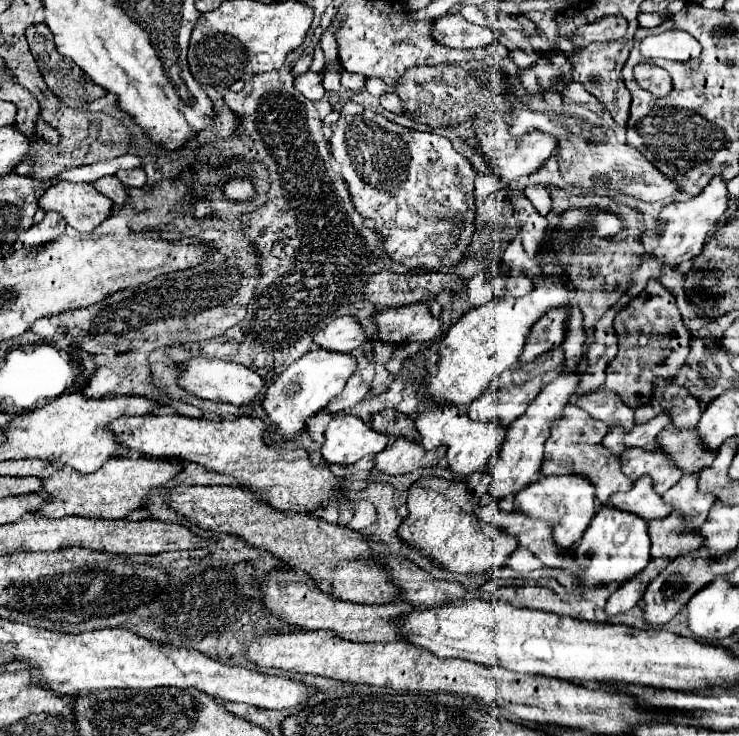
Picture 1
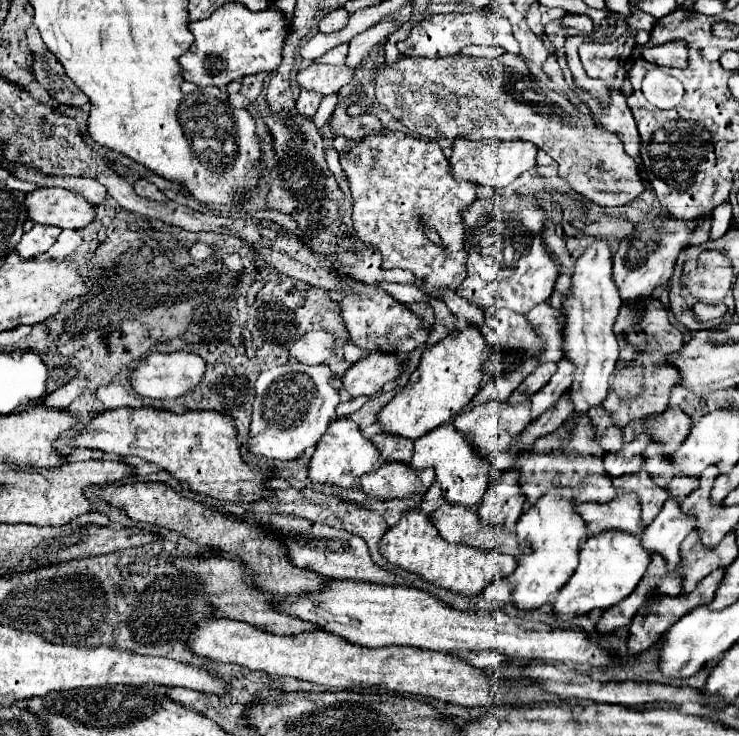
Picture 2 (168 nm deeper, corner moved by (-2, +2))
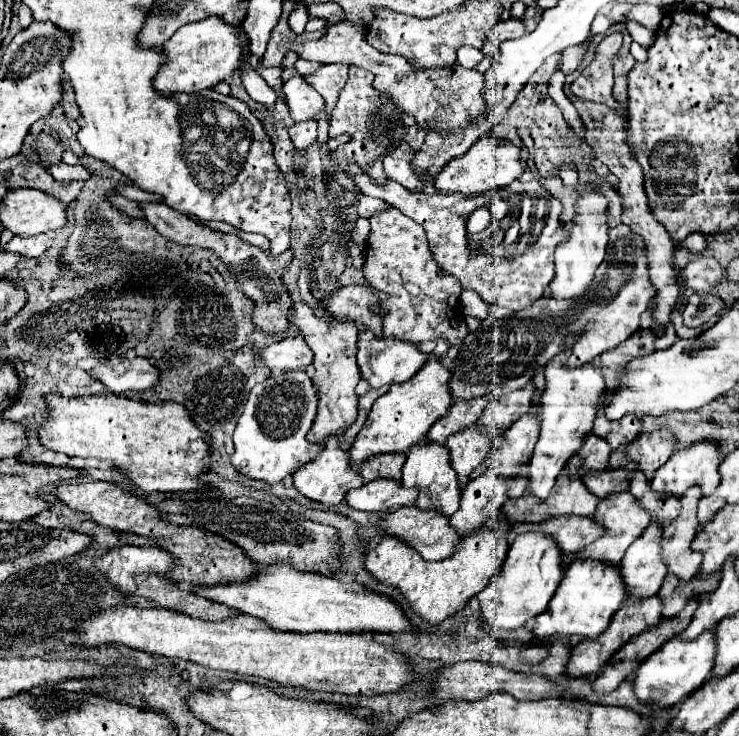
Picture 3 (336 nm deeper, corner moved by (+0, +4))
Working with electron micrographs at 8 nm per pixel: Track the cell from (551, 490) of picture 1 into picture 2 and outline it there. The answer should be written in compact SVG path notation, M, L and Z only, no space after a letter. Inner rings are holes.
M553 487L537 505L529 507L521 515L521 521L517 521L515 535L523 547L531 547L531 555L517 557L517 569L507 577L513 585L511 603L521 611L533 611L547 605L577 569L577 555L585 537L585 525L581 525L581 517L577 517L571 497L561 497L563 493L571 493L571 489Z

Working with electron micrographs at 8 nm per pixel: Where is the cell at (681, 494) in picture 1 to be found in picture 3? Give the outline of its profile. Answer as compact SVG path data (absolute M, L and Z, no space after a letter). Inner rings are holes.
M651 523L643 535L627 549L621 563L621 575L629 597L649 597L659 591L667 575L667 567L663 567L663 559L659 559L661 541L663 527L659 527L659 523Z

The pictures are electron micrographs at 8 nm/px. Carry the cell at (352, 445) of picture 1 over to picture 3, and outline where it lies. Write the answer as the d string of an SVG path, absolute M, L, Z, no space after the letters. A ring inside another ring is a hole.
M329 435L329 439L323 445L323 451L317 455L317 459L313 459L311 463L303 465L299 471L293 473L293 485L297 487L297 491L309 499L321 501L325 505L337 505L345 499L349 489L361 487L363 479L359 479L359 471L355 471L351 467L351 457L349 451L341 447L341 437L339 435Z

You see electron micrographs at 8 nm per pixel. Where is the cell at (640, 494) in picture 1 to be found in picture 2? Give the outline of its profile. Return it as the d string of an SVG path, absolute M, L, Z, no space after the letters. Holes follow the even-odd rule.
M617 497L609 505L577 505L577 515L587 525L587 537L599 535L601 531L643 533L637 497Z

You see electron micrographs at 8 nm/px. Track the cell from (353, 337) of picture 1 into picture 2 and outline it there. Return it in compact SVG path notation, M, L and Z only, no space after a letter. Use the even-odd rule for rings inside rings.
M311 331L299 337L289 347L289 359L305 365L321 365L333 357L333 335L325 331Z

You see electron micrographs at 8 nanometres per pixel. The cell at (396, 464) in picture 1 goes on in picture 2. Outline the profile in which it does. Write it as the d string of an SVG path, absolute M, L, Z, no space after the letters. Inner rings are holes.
M381 465L377 471L361 477L359 487L365 495L391 501L423 495L431 487L433 479L431 469L417 473L409 465Z

